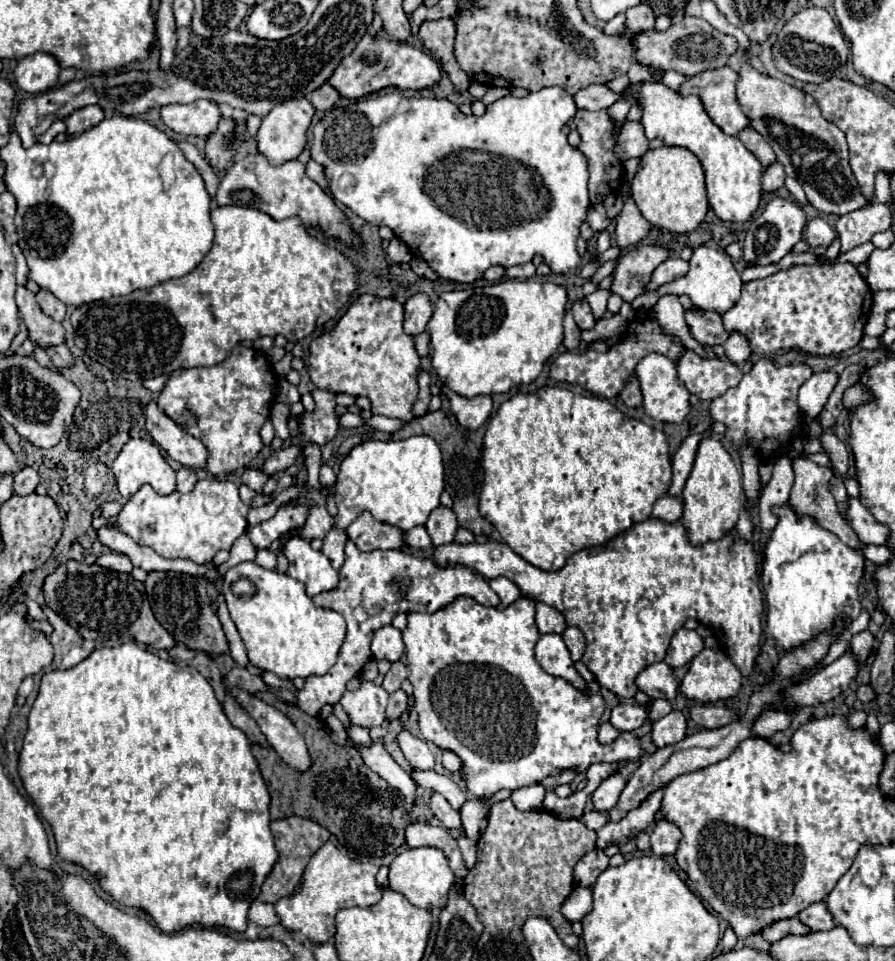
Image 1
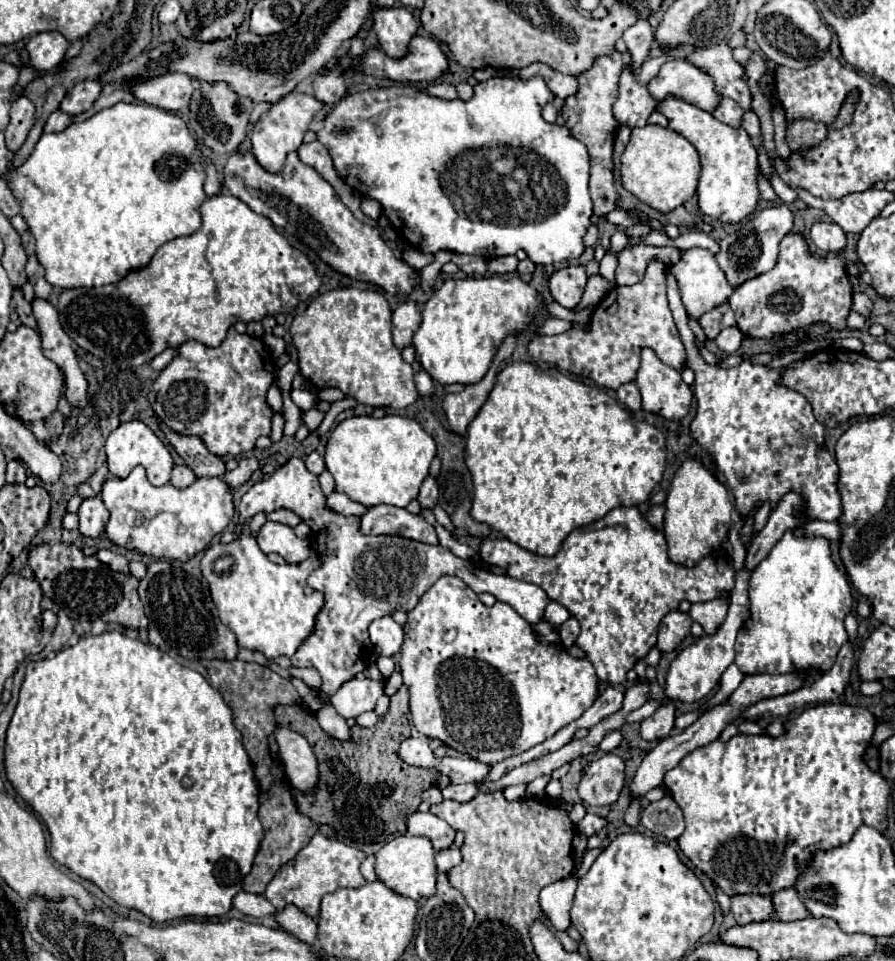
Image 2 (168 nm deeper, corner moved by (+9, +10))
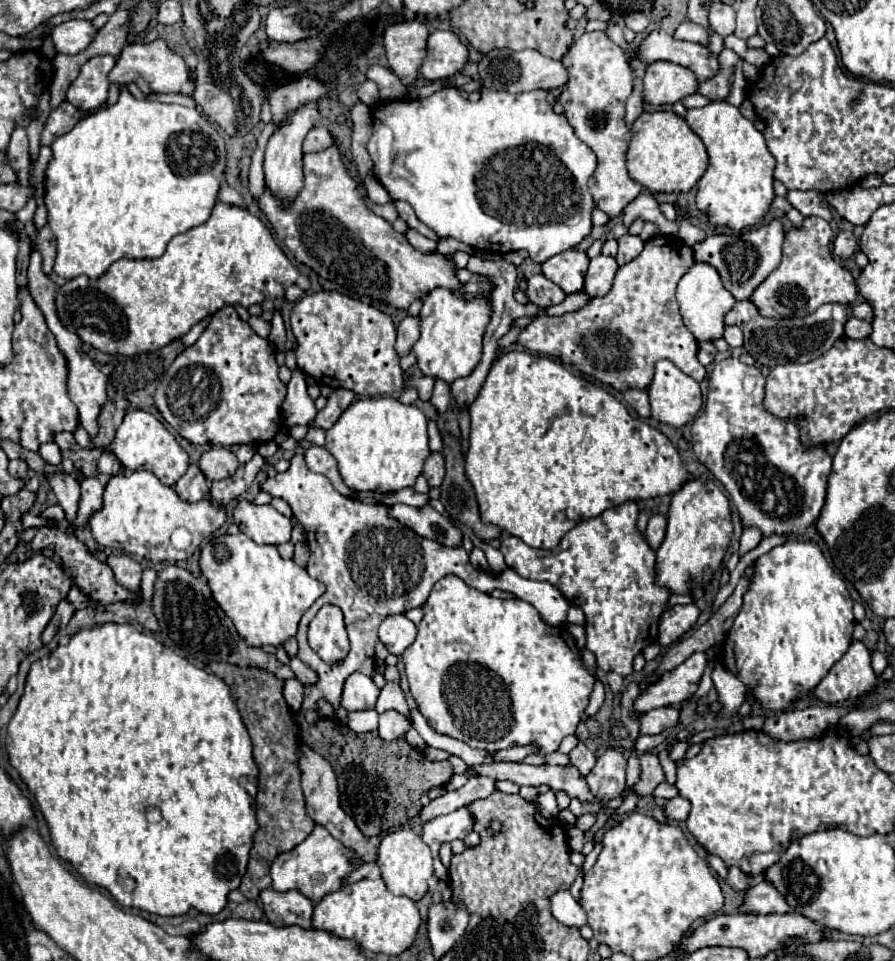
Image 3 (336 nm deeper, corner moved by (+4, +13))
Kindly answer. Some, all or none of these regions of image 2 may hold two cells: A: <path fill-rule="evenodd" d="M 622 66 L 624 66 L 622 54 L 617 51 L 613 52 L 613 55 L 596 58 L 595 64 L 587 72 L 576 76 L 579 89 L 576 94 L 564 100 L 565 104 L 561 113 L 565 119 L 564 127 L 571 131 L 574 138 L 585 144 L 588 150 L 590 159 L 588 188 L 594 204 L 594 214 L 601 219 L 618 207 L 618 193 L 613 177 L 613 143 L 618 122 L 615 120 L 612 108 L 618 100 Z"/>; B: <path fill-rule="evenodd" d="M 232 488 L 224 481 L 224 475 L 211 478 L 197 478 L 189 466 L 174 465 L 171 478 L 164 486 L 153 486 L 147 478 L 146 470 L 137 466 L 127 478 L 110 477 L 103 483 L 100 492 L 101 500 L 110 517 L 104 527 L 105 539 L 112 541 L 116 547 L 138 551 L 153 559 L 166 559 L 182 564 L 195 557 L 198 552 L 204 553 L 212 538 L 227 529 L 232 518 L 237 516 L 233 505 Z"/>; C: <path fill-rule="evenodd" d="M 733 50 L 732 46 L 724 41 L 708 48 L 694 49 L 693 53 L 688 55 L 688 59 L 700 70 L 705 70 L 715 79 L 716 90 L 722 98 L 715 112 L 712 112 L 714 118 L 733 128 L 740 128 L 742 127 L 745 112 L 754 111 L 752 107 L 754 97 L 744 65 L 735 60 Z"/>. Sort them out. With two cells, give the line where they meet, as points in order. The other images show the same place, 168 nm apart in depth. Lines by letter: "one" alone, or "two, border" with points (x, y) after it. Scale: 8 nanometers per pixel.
A: one
B: two, border (197, 479), (182, 488), (169, 483)
C: two, border (722, 97), (732, 98), (746, 111)

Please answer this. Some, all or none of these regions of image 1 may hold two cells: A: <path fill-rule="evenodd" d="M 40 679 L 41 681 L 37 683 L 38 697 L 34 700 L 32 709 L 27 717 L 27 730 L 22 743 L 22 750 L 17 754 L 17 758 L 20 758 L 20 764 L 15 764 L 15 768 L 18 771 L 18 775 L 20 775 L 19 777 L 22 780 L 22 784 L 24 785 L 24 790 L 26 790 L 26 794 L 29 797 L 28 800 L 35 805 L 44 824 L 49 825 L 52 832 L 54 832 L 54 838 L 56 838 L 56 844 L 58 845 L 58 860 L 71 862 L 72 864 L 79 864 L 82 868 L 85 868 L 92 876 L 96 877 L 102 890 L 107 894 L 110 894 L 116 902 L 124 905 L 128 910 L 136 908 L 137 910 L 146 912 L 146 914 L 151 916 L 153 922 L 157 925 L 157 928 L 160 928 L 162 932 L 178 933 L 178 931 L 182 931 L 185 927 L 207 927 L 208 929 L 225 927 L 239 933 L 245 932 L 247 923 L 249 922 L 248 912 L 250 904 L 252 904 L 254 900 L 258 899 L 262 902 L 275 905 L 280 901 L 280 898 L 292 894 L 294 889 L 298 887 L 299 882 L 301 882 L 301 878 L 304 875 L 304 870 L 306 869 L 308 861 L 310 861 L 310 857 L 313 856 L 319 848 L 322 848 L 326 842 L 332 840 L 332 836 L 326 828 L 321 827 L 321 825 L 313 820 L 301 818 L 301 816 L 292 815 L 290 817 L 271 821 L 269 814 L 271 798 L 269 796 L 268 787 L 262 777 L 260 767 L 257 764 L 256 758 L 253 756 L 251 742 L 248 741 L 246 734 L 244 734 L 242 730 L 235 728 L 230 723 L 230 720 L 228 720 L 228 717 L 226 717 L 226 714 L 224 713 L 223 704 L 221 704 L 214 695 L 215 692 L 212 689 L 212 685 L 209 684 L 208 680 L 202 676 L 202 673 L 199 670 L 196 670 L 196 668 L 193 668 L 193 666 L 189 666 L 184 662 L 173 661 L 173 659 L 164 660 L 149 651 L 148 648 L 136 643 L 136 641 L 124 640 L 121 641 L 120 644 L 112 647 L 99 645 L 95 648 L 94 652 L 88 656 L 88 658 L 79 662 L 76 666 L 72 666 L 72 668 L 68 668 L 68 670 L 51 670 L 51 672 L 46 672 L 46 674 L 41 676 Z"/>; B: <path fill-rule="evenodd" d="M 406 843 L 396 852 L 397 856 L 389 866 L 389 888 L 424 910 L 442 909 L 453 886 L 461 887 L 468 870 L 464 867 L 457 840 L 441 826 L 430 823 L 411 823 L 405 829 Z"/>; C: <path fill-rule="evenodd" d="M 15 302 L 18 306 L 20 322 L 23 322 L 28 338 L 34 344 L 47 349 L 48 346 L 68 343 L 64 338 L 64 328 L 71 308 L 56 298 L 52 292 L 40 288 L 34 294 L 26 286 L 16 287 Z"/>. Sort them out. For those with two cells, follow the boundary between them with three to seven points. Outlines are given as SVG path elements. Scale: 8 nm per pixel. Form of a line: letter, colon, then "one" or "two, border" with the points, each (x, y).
A: two, border (271, 821), (269, 829), (273, 836), (274, 847), (278, 857), (261, 883), (257, 898)
B: two, border (404, 847), (437, 847), (445, 856), (449, 868), (454, 874), (456, 885)
C: two, border (35, 294), (35, 301), (39, 307), (56, 321), (63, 323)

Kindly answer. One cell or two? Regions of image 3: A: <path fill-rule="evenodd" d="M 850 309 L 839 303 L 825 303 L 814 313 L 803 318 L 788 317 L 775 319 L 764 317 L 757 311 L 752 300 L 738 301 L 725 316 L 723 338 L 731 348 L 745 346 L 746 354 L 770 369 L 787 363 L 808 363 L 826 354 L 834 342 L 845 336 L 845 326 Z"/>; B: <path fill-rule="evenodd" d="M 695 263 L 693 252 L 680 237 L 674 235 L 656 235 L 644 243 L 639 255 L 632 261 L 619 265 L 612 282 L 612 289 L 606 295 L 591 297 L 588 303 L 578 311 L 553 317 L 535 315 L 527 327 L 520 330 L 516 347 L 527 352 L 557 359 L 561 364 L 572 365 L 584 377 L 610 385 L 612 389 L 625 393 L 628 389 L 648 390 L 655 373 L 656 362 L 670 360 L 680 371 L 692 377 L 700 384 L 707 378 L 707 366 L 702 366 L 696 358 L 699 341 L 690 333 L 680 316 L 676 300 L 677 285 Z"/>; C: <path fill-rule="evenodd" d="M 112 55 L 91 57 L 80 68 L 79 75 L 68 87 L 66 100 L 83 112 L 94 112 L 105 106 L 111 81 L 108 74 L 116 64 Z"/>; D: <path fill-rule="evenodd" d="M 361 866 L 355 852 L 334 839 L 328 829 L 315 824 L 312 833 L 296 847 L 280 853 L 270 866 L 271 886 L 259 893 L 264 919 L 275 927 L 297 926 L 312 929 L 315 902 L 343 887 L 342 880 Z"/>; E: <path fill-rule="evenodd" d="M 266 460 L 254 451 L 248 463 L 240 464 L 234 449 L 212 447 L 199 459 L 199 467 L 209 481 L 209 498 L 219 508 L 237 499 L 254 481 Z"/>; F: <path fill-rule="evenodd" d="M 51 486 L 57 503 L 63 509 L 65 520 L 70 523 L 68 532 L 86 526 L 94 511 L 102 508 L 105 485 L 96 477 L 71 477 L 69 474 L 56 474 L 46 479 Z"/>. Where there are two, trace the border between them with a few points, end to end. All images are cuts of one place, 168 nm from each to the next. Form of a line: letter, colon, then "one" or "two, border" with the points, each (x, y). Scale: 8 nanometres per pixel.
A: two, border (727, 326), (736, 325), (742, 331), (744, 345)
B: one
C: one
D: two, border (271, 885), (275, 890), (281, 891), (293, 888), (314, 902)
E: two, border (241, 464), (230, 476), (214, 479), (209, 482)
F: two, border (79, 479), (80, 497), (77, 513), (73, 521), (75, 528)

